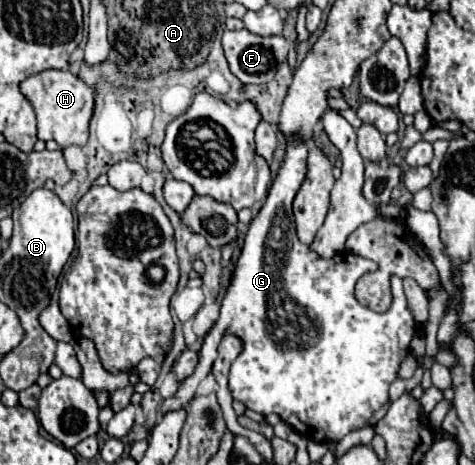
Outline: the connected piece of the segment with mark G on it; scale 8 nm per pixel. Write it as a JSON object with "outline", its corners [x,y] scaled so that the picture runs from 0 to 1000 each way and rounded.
{"outline":[[[629,286],[613,290],[587,372],[562,411],[549,454],[528,475],[528,488],[516,505],[507,548],[465,652],[465,677],[453,690],[448,708],[432,720],[419,755],[415,794],[406,798],[406,806],[377,824],[377,837],[360,854],[343,858],[339,892],[385,880],[406,858],[419,819],[427,819],[444,798],[457,742],[474,716],[499,720],[512,742],[512,755],[486,785],[482,837],[491,845],[491,858],[512,862],[520,880],[554,892],[583,888],[642,944],[663,944],[676,953],[709,948],[735,927],[773,914],[773,901],[806,867],[815,867],[819,828],[836,815],[840,781],[861,759],[861,733],[878,716],[878,699],[865,669],[857,665],[848,609],[840,596],[823,596],[823,622],[836,626],[836,639],[827,643],[819,669],[785,673],[752,647],[747,609],[768,587],[794,578],[789,561],[752,553],[743,544],[680,557],[655,535],[655,527],[638,527],[629,518],[617,475],[617,424],[625,419],[625,406],[634,406],[634,389],[642,389],[646,333],[651,303],[634,303]]]}

